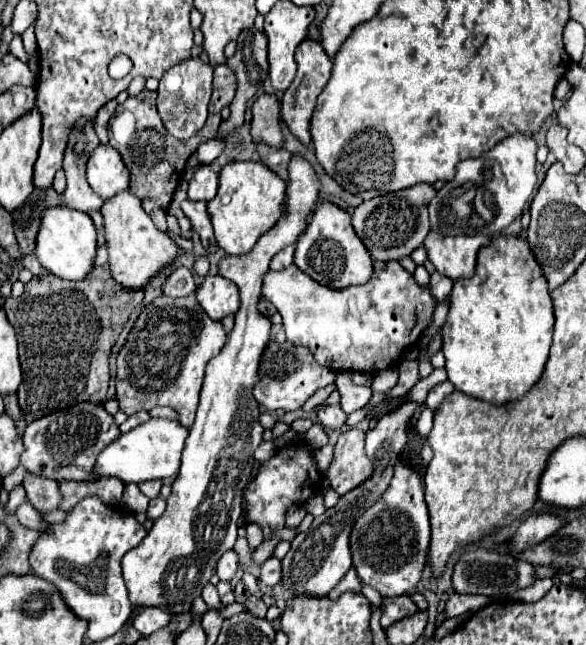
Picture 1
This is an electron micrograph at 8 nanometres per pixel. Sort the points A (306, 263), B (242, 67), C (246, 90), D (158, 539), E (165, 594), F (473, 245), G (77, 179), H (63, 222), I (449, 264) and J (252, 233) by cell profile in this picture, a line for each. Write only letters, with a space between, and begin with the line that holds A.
A
B C
D E
F I
G
H
J

